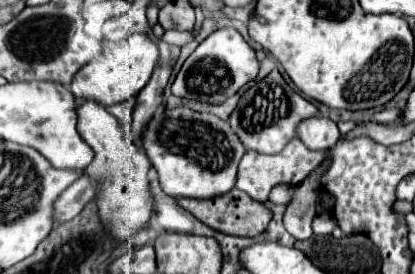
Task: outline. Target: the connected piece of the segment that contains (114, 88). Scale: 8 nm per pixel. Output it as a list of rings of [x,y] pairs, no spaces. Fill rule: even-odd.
[[[135,32],[125,38],[125,46],[121,50],[101,54],[87,62],[87,66],[83,66],[75,74],[71,82],[71,92],[75,94],[75,98],[93,98],[105,106],[119,104],[129,100],[131,96],[137,96],[143,90],[143,86],[151,80],[151,74],[157,64],[159,64],[157,44],[145,32]]]

